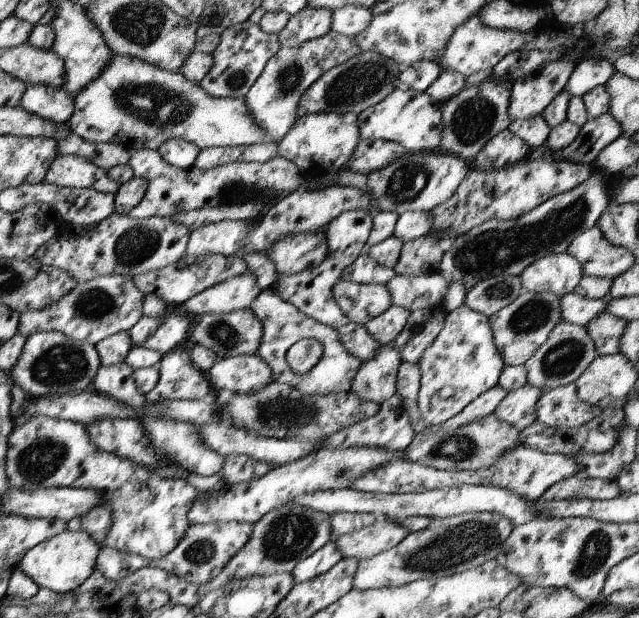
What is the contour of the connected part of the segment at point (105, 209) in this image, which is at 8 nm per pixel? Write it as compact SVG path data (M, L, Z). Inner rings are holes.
M70 189L68 195L70 219L63 220L65 226L70 226L70 223L94 225L114 212L114 193L103 194L94 189Z

